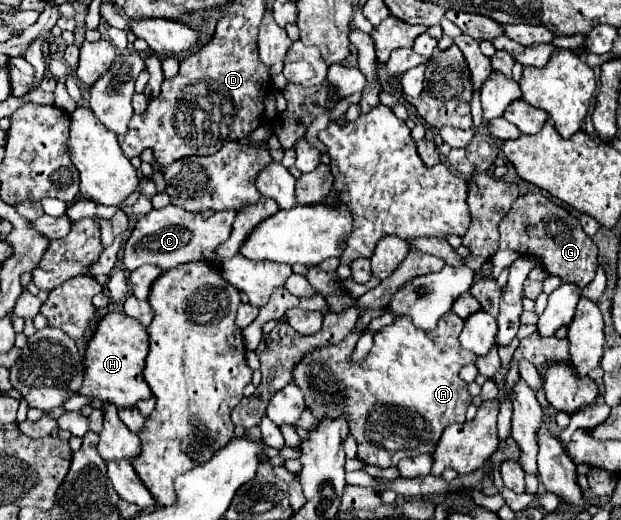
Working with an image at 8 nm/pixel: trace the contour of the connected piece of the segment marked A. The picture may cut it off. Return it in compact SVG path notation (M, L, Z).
M365 310L355 330L339 346L307 354L295 366L295 384L303 390L307 408L311 408L315 418L349 416L351 434L355 434L359 446L359 460L387 468L397 466L403 458L431 454L449 424L465 422L471 394L459 372L463 366L473 364L477 354L461 348L459 334L465 320L449 312L435 330L419 330L409 318L399 318L375 334L373 350L365 362L351 364L351 350L375 316L377 310Z

